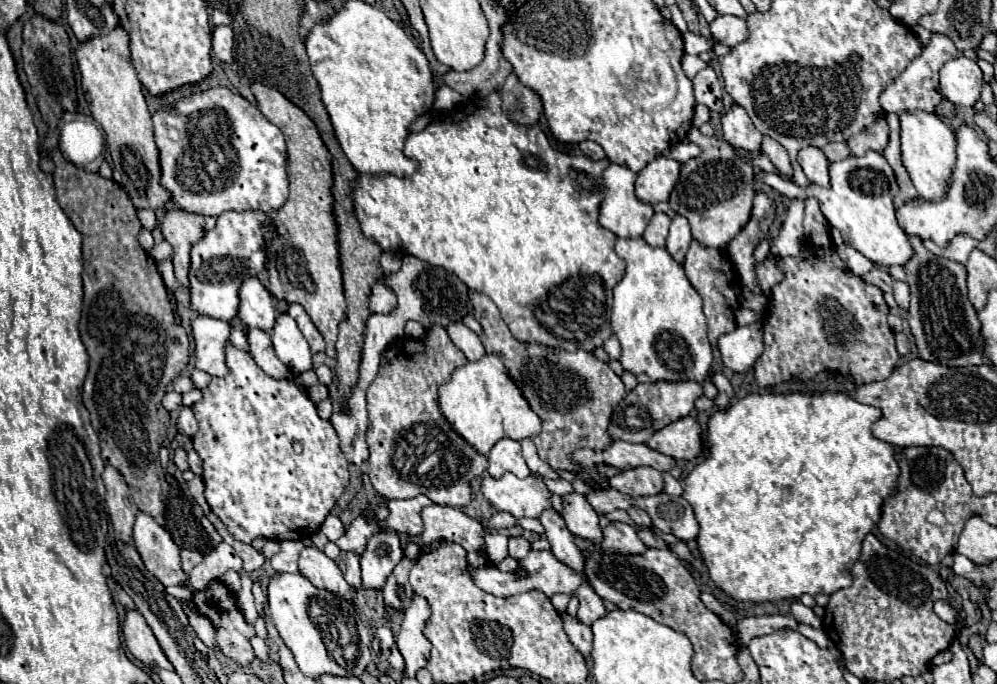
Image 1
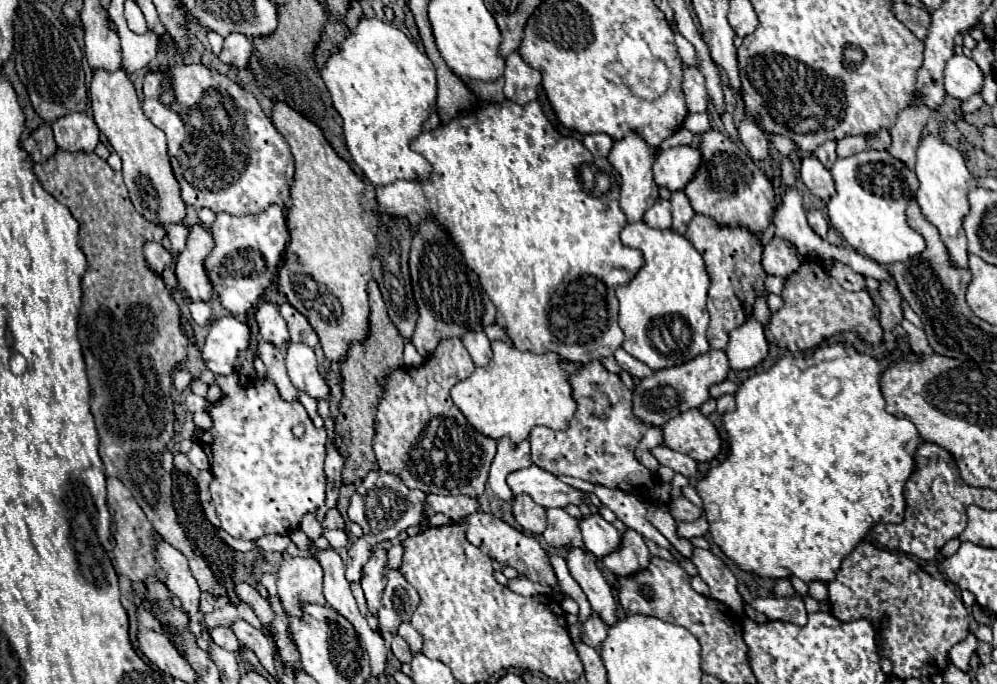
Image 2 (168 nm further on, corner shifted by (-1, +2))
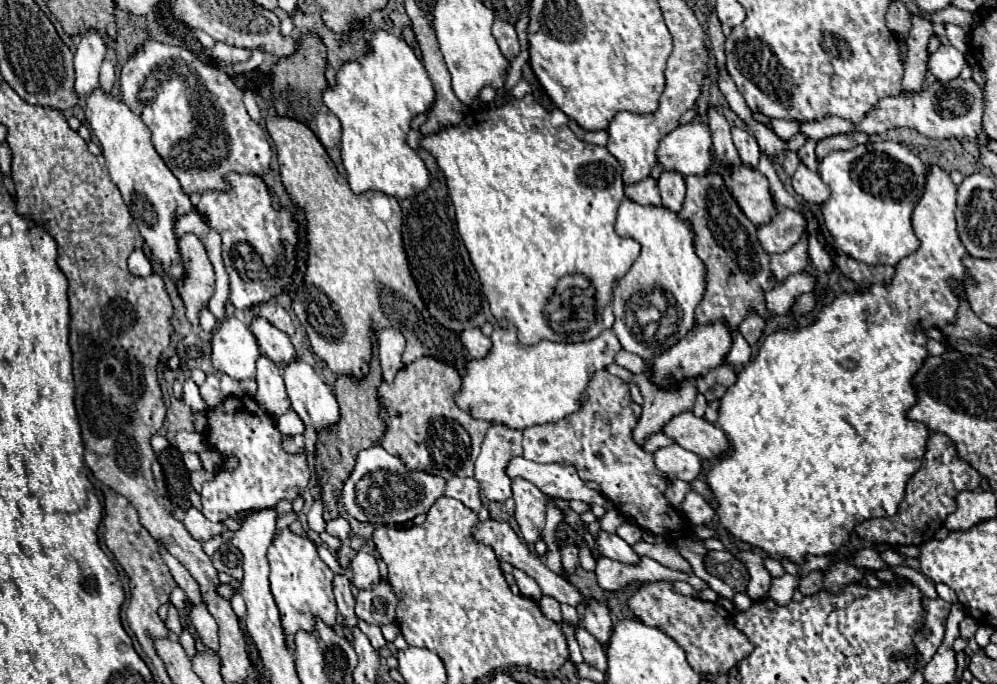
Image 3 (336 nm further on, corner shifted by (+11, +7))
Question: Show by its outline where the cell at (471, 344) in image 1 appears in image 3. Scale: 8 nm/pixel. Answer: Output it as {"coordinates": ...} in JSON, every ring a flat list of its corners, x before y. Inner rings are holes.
{"coordinates":[[478,327,462,331,462,333,460,333,460,341,462,341,464,349,468,351,468,355,470,355,472,359,482,359,482,357,490,351,490,347,492,347,490,339,484,337]]}

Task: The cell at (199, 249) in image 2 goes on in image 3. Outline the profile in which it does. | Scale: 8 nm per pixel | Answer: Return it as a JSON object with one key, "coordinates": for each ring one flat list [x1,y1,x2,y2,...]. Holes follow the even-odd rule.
{"coordinates":[[194,233,182,235,178,239,178,249,184,263,184,277,178,283,178,293,186,309,186,319,198,325,198,311,214,293,214,269,202,241]]}

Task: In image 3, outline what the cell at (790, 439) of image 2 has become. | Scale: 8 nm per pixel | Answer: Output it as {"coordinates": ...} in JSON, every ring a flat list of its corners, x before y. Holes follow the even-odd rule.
{"coordinates":[[936,163,928,165,924,193,922,193,922,197,912,213,912,227,914,227,916,237,920,239,920,247,918,247,918,251,914,251,912,255,908,255,906,259,902,259,896,265,896,277,894,277,892,285,890,287,874,285,864,293,844,293,844,295,836,297,836,301,832,305,824,307,818,313,818,319,814,325,808,325,808,327,796,329,796,331,772,333,770,337,764,339,758,357,754,361,750,361,750,365,742,373,738,373,736,383,728,387,726,395,722,397,720,409,718,409,718,425,720,425,720,429,724,429,724,433,728,435,728,439,732,443,732,455,724,457,720,463,716,463,706,473,706,483,712,489,712,495,716,501,718,525,724,527,738,541,744,541,752,547,762,549,768,557,772,557,776,561,788,559,788,561,800,565,806,561,806,555,832,555,832,553,836,553,842,547,842,543,846,541,848,533,852,533,852,529,858,523,872,519,872,517,894,517,896,515,898,503,904,497,906,481,918,471,920,461,922,461,924,451,926,451,926,437,930,435,922,423,906,419,906,411,916,403,910,379,920,369,924,359,928,357,928,351,926,351,928,337,920,331,928,329,928,327,940,327,940,325,954,321,956,309,958,309,958,299,952,293,948,281,956,279,958,283,962,283,962,279,964,279,962,257,966,255,966,251,958,239,956,221,954,221,956,191,958,191,958,187,952,183,952,177,946,169,942,169]]}

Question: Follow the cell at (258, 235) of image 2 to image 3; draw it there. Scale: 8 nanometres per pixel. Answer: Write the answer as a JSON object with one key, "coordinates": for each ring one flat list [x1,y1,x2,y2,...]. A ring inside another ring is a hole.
{"coordinates":[[228,175,232,183,232,191,228,193,204,193,196,211,206,217,208,225,222,237,222,259,224,267,230,277,230,303,236,309,248,309,262,301,268,301,276,297,292,279,296,259,294,259,294,247,298,241,296,235,296,223,292,215,284,209,274,209,270,201,270,193,264,185,264,181,256,175]]}

